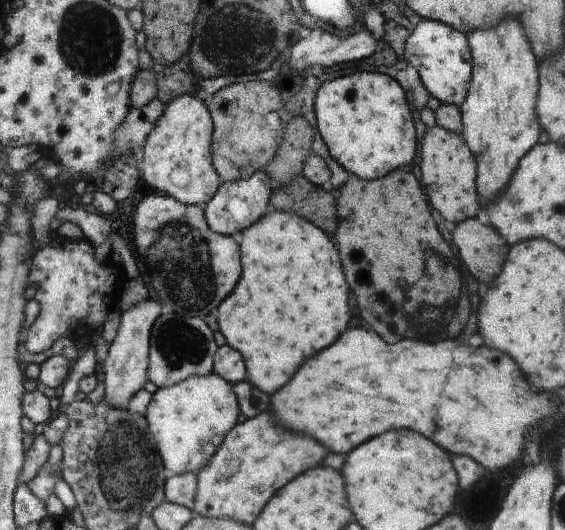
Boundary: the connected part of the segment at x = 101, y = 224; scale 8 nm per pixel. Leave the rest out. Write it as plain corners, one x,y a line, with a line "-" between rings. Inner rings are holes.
66,206
64,209
58,210
55,218
60,222
72,222
77,224
83,232
84,239
95,244
97,247
104,242
108,242
110,234
110,220
106,215
98,212
88,212
83,209
72,209

